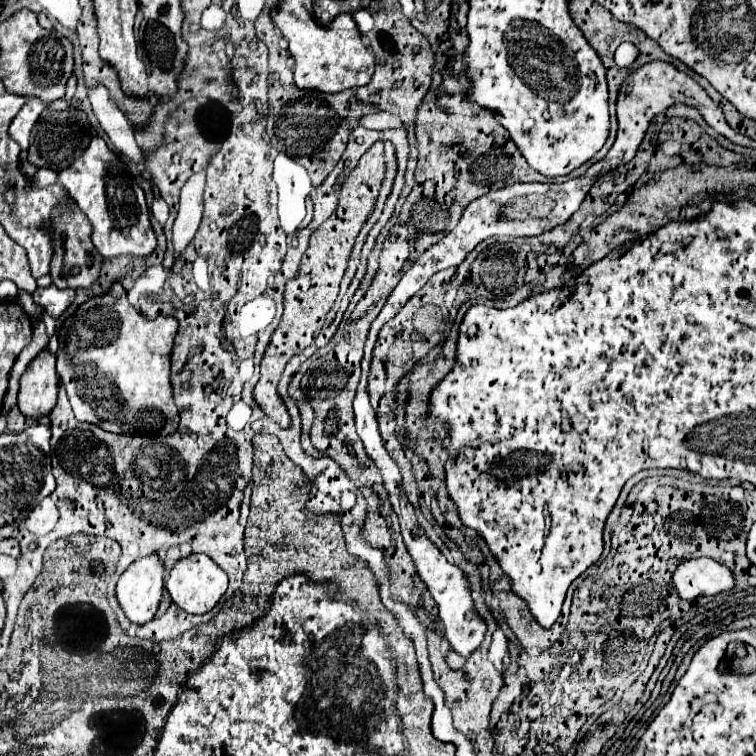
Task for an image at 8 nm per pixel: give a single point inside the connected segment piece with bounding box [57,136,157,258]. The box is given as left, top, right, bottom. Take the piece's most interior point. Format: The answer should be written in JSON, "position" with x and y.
{"position":[115,204]}

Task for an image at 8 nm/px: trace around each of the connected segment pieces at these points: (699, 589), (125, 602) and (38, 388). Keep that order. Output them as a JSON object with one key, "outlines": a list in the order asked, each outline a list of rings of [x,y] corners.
{"outlines":[[[[693,558],[675,570],[673,586],[681,598],[695,600],[699,596],[731,590],[735,586],[735,576],[725,564],[719,564],[713,558]]],[[[147,556],[133,562],[115,586],[115,598],[131,624],[141,626],[153,620],[165,582],[163,562],[157,556]]],[[[45,348],[33,358],[21,376],[19,410],[29,418],[47,416],[57,402],[59,376],[55,372],[55,356]]]]}

